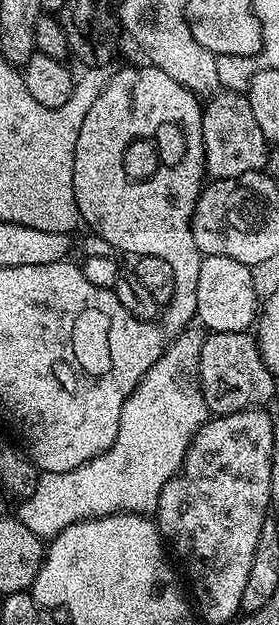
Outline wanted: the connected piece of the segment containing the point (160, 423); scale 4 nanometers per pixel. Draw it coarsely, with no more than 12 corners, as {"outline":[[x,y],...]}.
{"outline":[[188,327],[123,403],[110,448],[18,504],[50,541],[147,515],[209,418]]}

